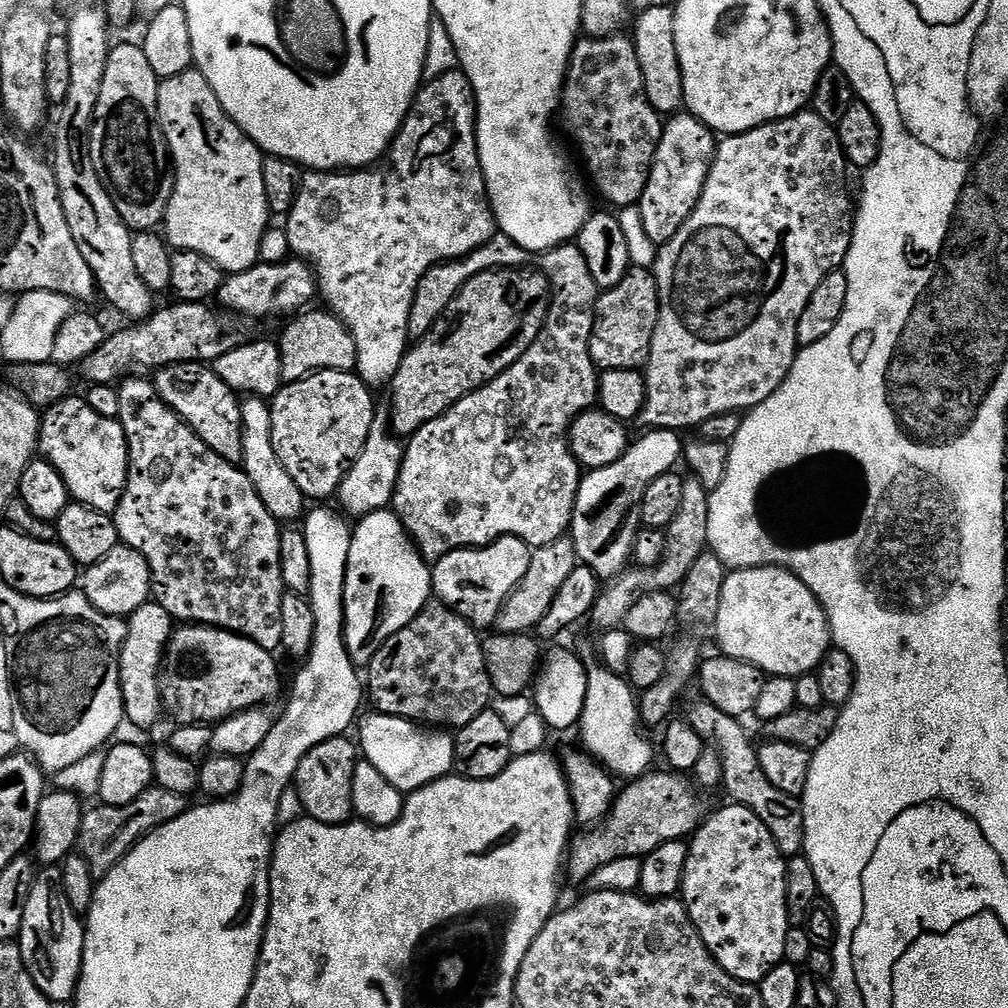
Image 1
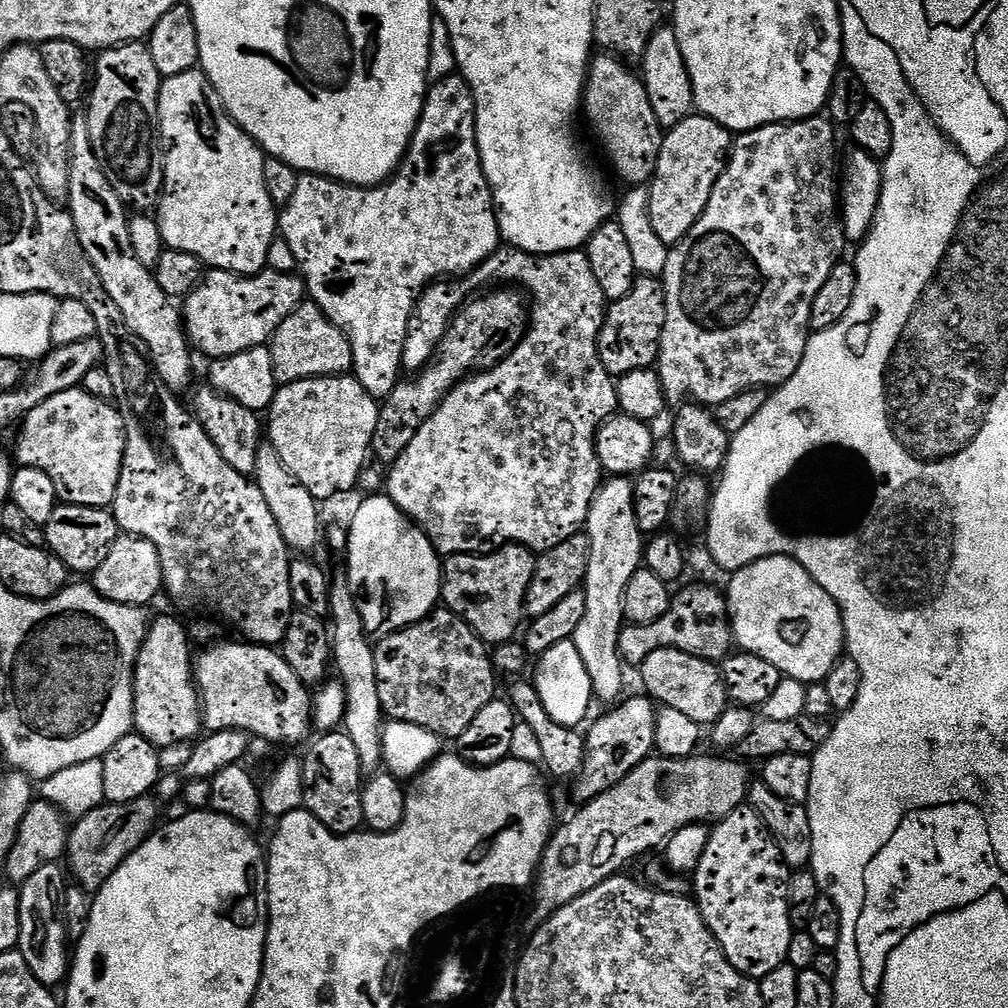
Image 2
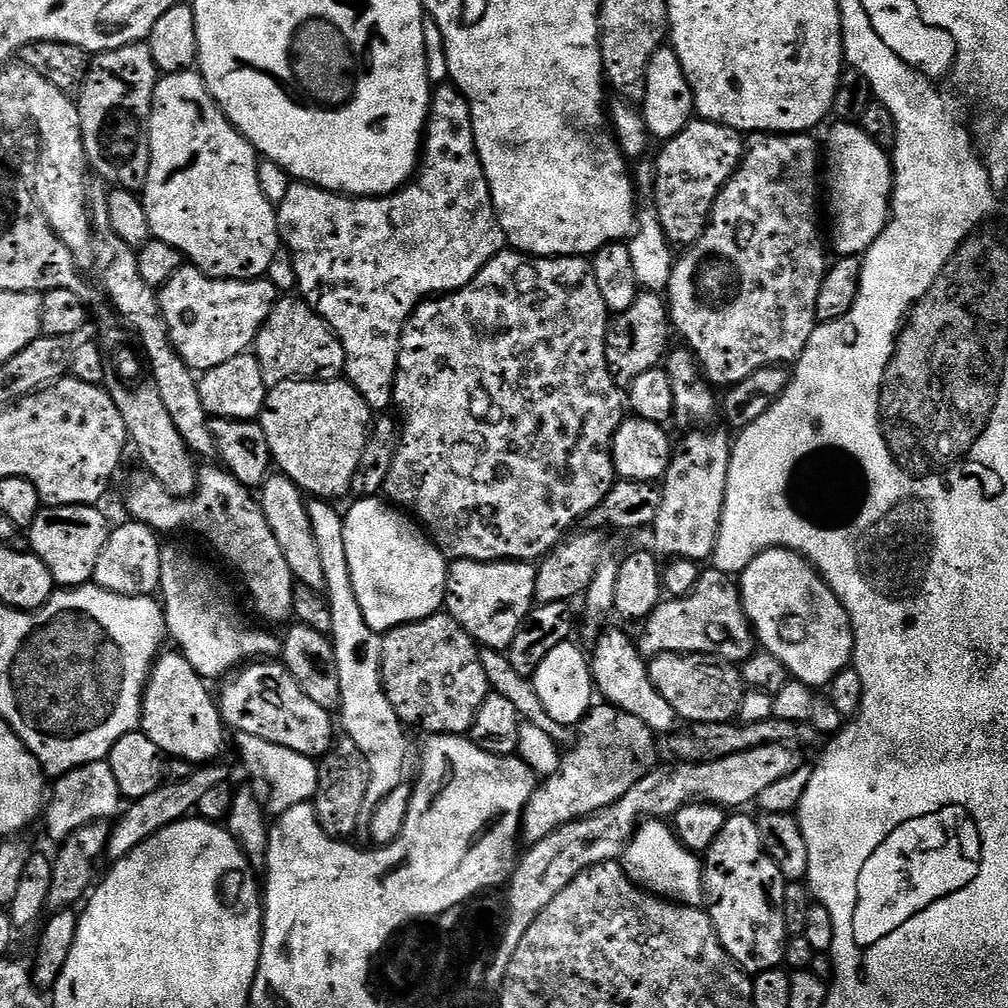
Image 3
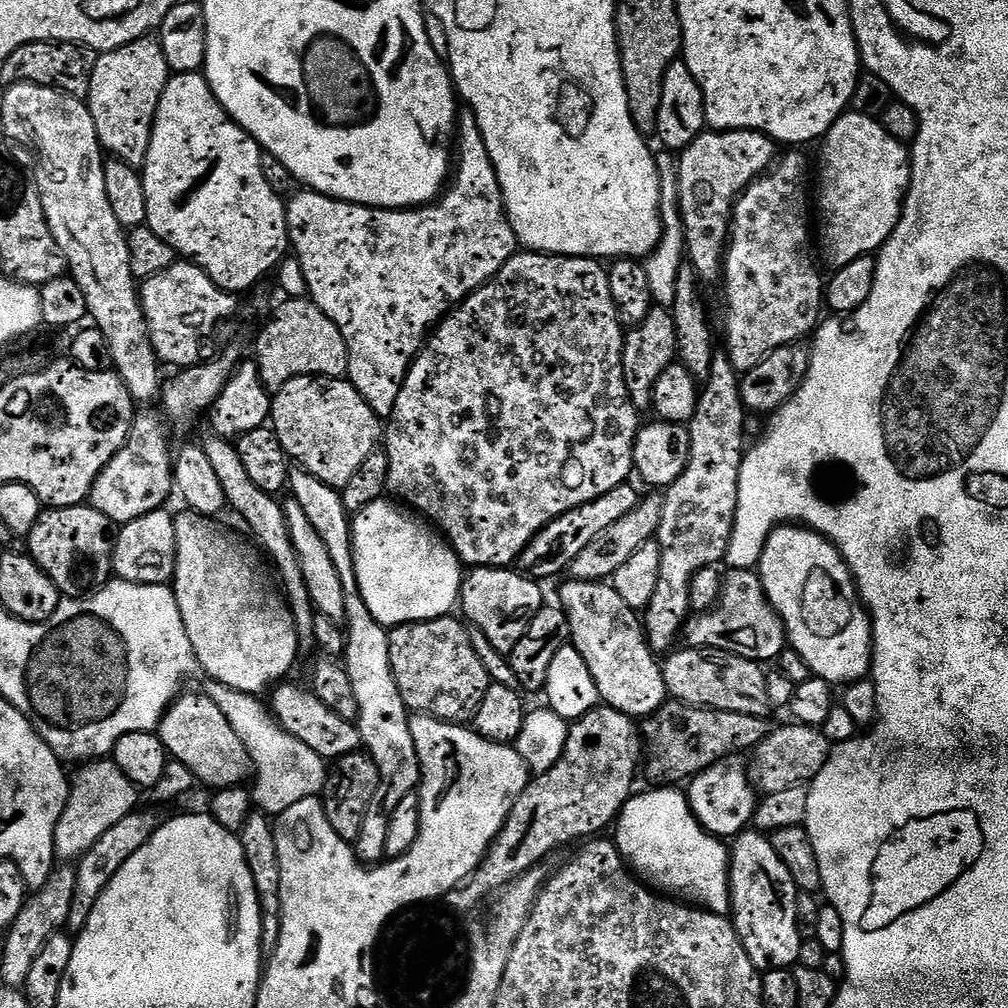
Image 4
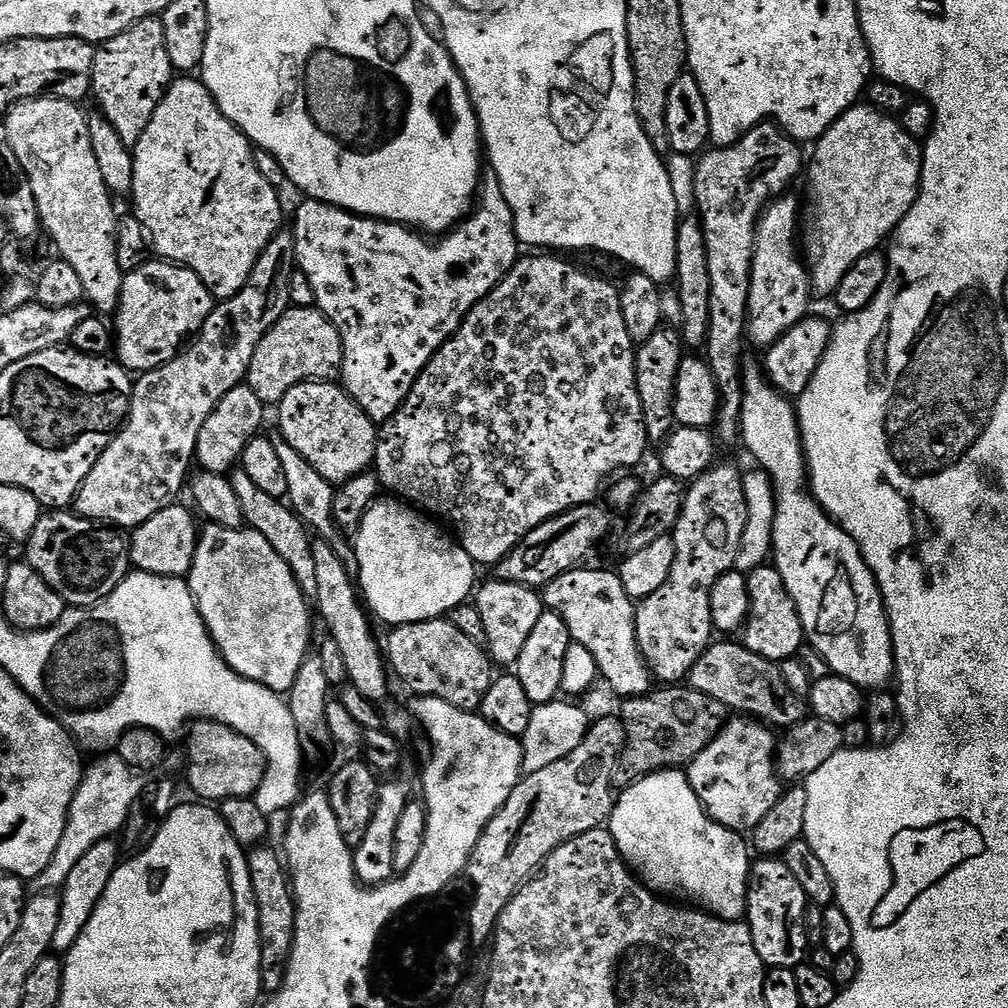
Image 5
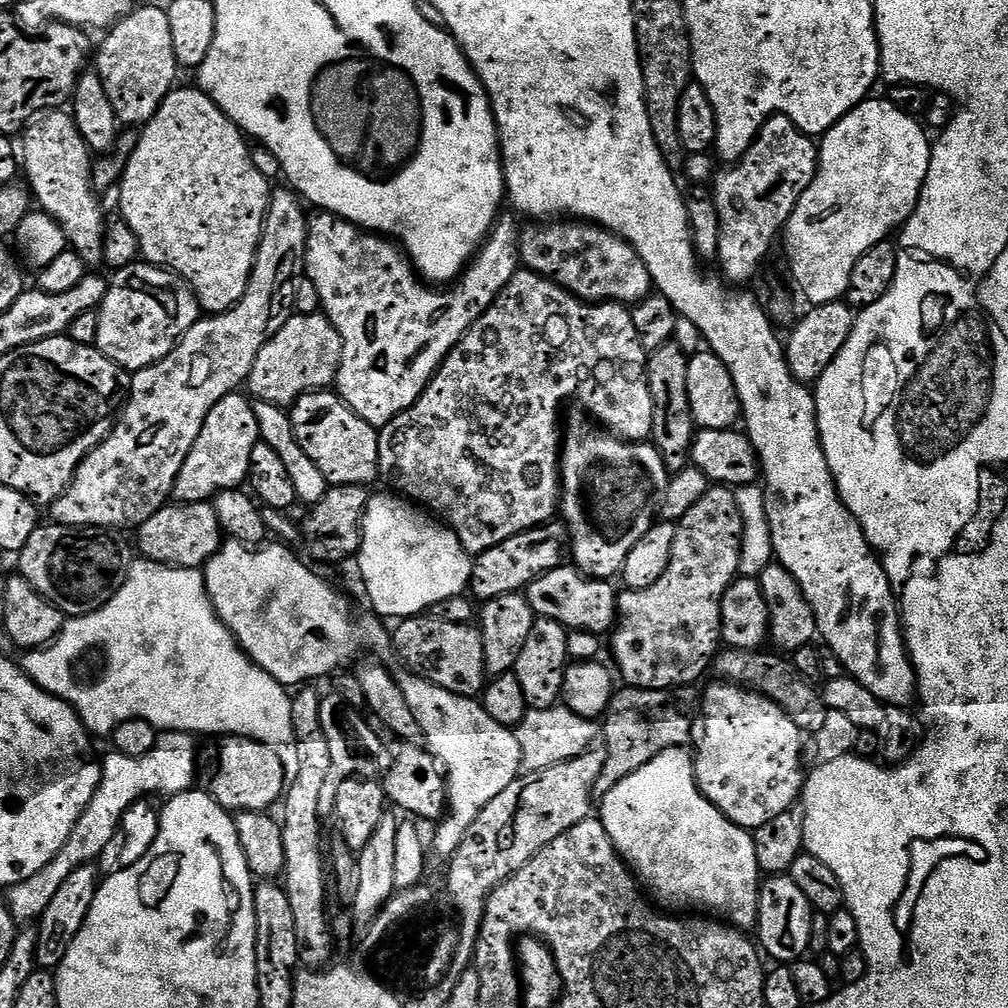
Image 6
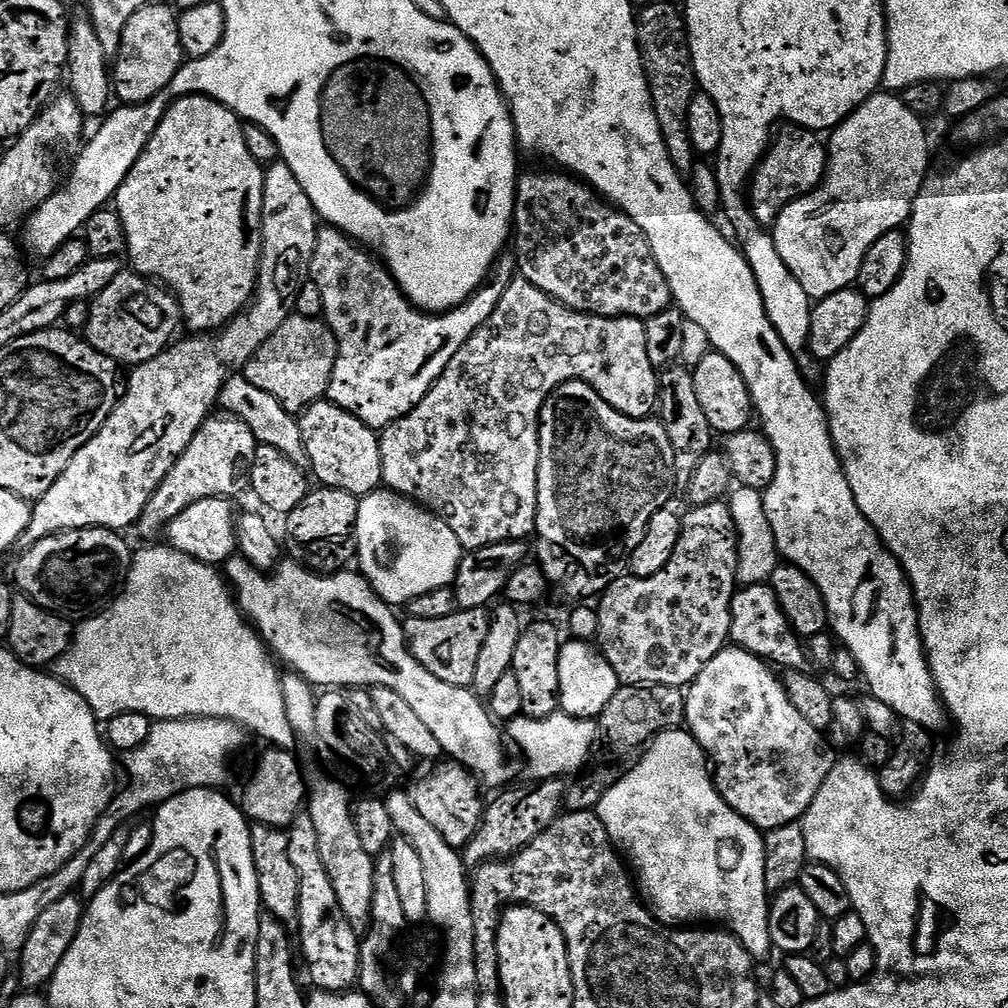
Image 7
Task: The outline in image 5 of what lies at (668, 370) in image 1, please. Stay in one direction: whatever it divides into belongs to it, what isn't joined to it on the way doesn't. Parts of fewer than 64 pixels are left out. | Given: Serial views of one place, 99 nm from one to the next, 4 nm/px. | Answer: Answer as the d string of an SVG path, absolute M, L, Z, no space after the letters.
M792 194L776 197L760 214L760 223L756 225L756 245L752 251L752 277L748 294L748 318L746 321L746 340L749 345L757 344L760 350L766 350L786 330L790 330L799 320L809 315L808 299L814 293L808 275L808 269L798 251L798 229L802 224L802 204Z

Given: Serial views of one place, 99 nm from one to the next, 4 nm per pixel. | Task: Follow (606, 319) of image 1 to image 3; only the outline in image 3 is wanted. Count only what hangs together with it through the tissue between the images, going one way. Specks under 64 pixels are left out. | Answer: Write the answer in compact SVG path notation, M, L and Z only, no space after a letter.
M641 291L640 297L630 310L619 313L611 321L608 330L606 356L612 366L612 376L621 386L630 386L636 378L665 363L670 351L668 343L674 340L672 313L668 311L667 299L658 292Z

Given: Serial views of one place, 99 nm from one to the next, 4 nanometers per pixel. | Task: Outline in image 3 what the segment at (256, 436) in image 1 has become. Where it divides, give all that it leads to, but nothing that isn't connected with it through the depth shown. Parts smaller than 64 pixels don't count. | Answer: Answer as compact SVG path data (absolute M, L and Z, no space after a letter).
M273 474L269 476L263 488L259 489L258 499L266 518L270 522L270 528L274 530L274 536L278 538L278 544L282 546L282 550L286 554L286 562L290 562L293 576L301 584L311 588L323 589L326 581L324 579L322 554L316 541L316 531L312 529L306 493L289 476Z

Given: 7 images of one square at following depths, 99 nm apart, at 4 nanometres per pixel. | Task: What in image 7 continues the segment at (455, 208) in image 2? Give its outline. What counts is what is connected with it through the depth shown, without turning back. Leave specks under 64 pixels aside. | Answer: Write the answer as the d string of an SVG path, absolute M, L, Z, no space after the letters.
M321 227L308 275L311 284L318 286L322 294L323 319L336 336L336 365L330 378L327 399L354 414L354 418L361 420L367 428L383 430L398 423L418 406L418 402L422 402L422 398L426 398L446 366L450 366L450 358L454 358L454 354L458 354L458 350L462 350L462 346L466 346L466 342L470 342L476 331L492 317L494 310L498 310L498 302L502 302L502 294L506 294L517 272L515 255L501 255L490 278L477 288L469 300L449 312L433 314L417 308L404 295L392 273L369 249L357 244L339 228Z

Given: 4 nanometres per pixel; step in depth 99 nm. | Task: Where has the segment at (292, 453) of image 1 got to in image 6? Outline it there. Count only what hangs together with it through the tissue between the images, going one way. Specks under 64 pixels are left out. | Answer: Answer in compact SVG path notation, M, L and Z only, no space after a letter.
M332 390L308 392L299 396L290 409L294 438L298 438L298 446L306 450L306 458L322 470L329 485L363 484L372 486L380 476L380 459L378 458L377 429L371 428L346 401Z

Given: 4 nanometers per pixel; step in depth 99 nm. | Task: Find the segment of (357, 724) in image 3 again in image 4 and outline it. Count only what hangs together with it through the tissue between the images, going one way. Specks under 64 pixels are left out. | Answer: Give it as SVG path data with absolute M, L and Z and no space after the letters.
M292 470L288 474L288 488L291 499L302 506L310 526L318 530L330 558L342 578L342 590L346 594L346 639L348 645L342 657L349 674L350 683L357 699L358 727L360 739L372 761L378 766L380 785L370 801L370 810L366 810L366 822L362 822L362 834L354 842L356 857L365 865L375 866L386 857L386 834L390 831L390 818L398 810L406 794L416 792L420 787L420 759L414 746L412 722L407 706L402 702L398 682L390 666L389 629L379 624L370 614L366 602L360 593L356 567L352 561L352 525L350 513L342 506L340 492L318 482L309 472Z

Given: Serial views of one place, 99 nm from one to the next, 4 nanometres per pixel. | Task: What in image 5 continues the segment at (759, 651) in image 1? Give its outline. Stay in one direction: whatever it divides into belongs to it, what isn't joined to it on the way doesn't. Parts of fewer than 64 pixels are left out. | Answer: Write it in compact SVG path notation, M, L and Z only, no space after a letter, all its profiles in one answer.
M745 367L742 372L744 401L740 411L740 436L749 454L760 463L757 465L768 473L772 481L776 515L772 517L770 552L774 557L774 567L778 574L782 574L782 582L802 618L805 641L818 650L822 658L826 658L829 673L854 682L862 690L883 689L888 683L893 683L896 659L892 653L892 631L880 587L854 538L846 534L844 527L837 524L809 492L808 461L804 458L800 419L796 417L793 401L767 383L765 373L756 368Z

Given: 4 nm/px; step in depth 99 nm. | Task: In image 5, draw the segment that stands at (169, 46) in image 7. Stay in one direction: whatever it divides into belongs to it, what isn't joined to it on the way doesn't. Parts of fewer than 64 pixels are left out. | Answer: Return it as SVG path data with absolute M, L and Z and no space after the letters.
M153 18L130 26L130 30L97 47L91 95L94 100L96 96L100 103L99 111L110 122L110 126L114 126L118 138L134 146L138 138L146 134L146 126L150 126L150 118L154 110L158 110L173 79L174 69L166 50L166 30L162 30L159 18Z

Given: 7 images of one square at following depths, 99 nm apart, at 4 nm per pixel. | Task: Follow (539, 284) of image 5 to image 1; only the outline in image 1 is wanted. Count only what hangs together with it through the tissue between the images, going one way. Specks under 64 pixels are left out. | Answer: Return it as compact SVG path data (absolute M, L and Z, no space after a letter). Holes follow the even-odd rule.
M497 234L490 242L486 242L478 250L474 250L469 256L461 256L458 260L445 260L443 264L435 264L418 282L418 290L414 294L414 302L410 306L410 322L408 323L408 335L413 341L421 340L423 336L434 326L434 322L450 306L452 297L462 290L462 286L470 278L478 274L488 272L492 268L522 268L531 265L534 260L533 253L526 251L518 242L514 242L509 236ZM569 242L558 248L551 248L549 252L539 253L538 260L540 260L539 271L548 278L552 299L548 305L548 317L544 323L544 329L540 331L538 338L530 346L530 350L526 350L526 354L522 354L522 358L518 358L518 362L514 362L514 366L510 366L505 372L498 374L498 378L494 378L478 391L463 396L447 412L443 412L438 418L434 418L429 424L418 429L407 441L404 449L402 470L398 474L396 493L392 496L391 507L404 523L404 529L412 537L416 547L420 549L420 555L429 562L441 560L447 552L453 552L459 548L483 548L485 544L492 544L496 540L502 539L503 536L516 536L519 540L525 540L533 549L537 549L554 542L571 529L576 495L582 479L582 469L568 445L568 428L576 421L578 414L587 412L598 400L598 369L592 363L588 353L588 340L592 337L592 323L596 317L598 289L594 277L590 275L590 266L586 266L586 258L582 258L579 243Z

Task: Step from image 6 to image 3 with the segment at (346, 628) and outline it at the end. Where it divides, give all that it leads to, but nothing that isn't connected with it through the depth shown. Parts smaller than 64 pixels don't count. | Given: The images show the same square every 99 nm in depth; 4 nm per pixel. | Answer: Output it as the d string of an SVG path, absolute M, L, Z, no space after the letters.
M165 543L162 547L162 578L158 592L162 597L164 621L168 623L168 636L176 639L175 647L199 676L227 677L245 662L281 655L281 637L263 632L268 631L263 627L251 628L240 620L239 614L232 612L232 592L224 585L223 578L176 544Z

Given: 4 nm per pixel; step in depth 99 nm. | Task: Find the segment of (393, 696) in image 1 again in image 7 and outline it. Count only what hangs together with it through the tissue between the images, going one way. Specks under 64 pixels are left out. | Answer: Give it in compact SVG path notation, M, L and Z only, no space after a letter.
M488 608L474 610L457 610L446 618L430 618L429 620L403 621L404 638L408 648L434 674L434 678L442 678L442 682L450 682L450 686L471 688L478 663L482 642L486 642L486 634L490 630L490 612Z

